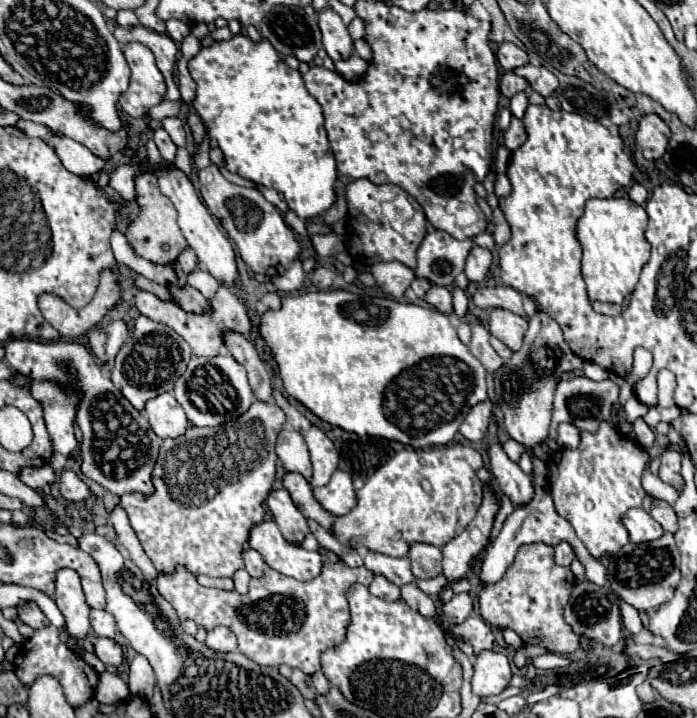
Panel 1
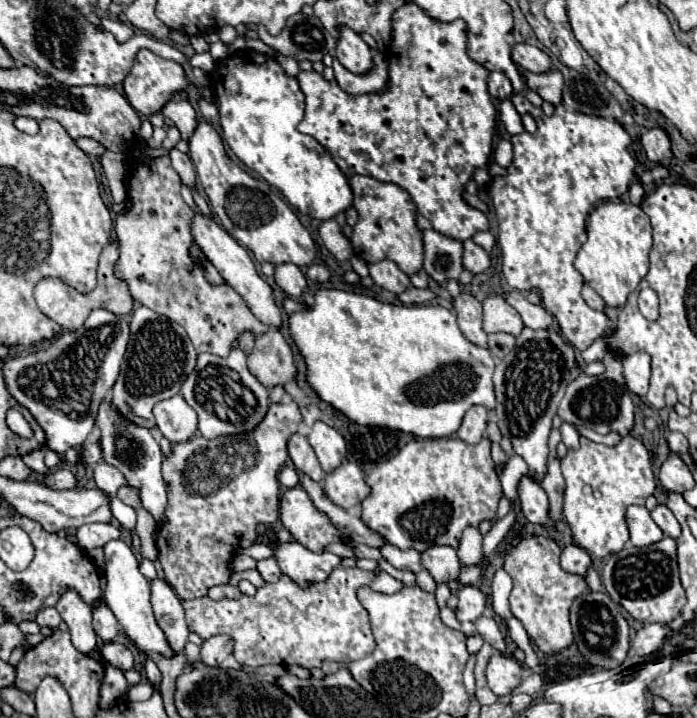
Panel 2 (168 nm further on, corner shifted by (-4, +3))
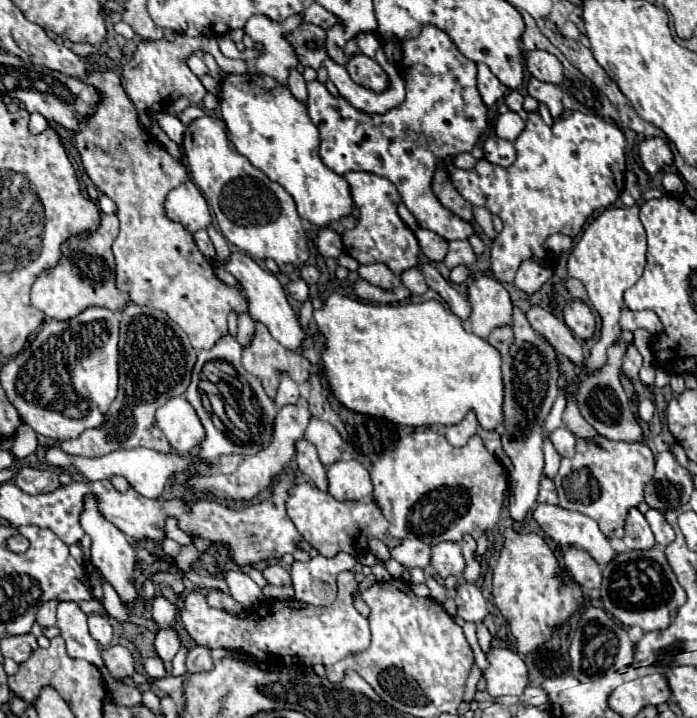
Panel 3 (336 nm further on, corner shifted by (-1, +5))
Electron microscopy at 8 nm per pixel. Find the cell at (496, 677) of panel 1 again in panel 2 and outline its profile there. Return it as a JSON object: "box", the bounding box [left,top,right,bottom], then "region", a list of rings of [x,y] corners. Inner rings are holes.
{"box":[487,654,521,696],"region":[[[493,654],[487,664],[487,684],[493,694],[507,696],[521,682],[521,664],[509,656]]]}

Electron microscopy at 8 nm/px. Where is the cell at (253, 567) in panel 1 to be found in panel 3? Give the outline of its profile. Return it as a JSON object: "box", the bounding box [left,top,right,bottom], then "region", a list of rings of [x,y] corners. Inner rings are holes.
{"box":[262,564,292,586],"region":[[[278,564],[266,566],[266,568],[262,570],[262,574],[264,574],[264,578],[266,578],[270,584],[274,584],[274,586],[288,586],[288,584],[292,584],[290,574],[288,574],[282,566],[278,566]]]}

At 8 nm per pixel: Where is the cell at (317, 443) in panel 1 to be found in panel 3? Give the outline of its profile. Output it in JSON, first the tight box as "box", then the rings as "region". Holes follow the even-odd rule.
{"box":[304,418,344,468],"region":[[[312,418],[310,424],[308,424],[308,428],[306,428],[304,438],[318,448],[320,462],[322,462],[326,468],[342,458],[344,440],[342,440],[342,436],[338,434],[338,430],[336,430],[330,422]]]}

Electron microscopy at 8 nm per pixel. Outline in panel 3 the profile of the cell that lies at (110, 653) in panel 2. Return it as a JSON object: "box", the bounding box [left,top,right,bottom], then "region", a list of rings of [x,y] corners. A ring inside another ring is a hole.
{"box":[102,646,134,680],"region":[[[108,646],[102,650],[102,660],[112,678],[122,680],[134,674],[134,658],[128,648],[124,646]]]}

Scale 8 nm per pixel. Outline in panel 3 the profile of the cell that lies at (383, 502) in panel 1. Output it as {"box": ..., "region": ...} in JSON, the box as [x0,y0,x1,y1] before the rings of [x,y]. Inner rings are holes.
{"box":[369,428,508,546],"region":[[[432,428],[414,430],[412,434],[399,439],[396,448],[378,458],[369,473],[374,484],[374,500],[388,520],[391,536],[400,540],[418,538],[430,546],[444,540],[460,542],[464,534],[470,534],[474,540],[478,540],[484,532],[492,532],[500,520],[504,492],[508,488],[506,468],[484,448],[480,436],[472,436],[466,446],[454,448]]]}

